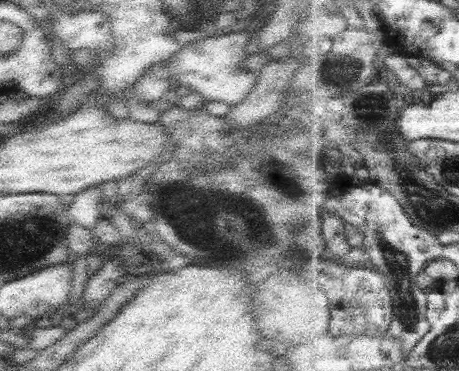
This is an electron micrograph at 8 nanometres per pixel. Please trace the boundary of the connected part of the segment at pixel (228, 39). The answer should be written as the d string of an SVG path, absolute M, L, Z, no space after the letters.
M247 31L210 36L188 43L167 59L170 80L192 87L192 91L199 93L206 102L224 101L235 106L247 97L258 78L257 71L239 68L239 63L252 51L253 45Z

